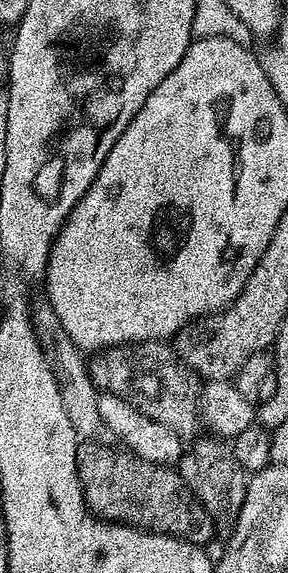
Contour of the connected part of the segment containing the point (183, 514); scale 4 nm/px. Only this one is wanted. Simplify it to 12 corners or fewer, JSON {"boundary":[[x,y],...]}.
{"boundary":[[82,440],[95,518],[205,547],[216,527],[173,465]]}

